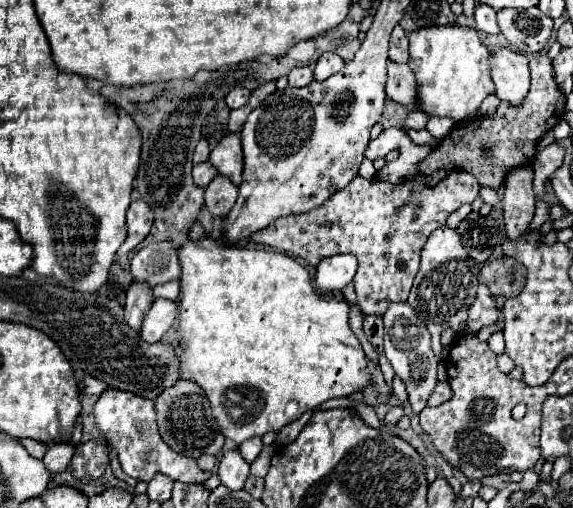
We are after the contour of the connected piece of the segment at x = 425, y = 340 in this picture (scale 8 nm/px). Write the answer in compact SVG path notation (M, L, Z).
M397 302L395 306L389 306L383 314L385 322L385 356L391 362L397 376L407 386L409 392L409 404L415 414L419 414L427 406L427 398L433 392L437 384L437 362L431 350L431 336L425 324L417 324L417 314L407 302Z

